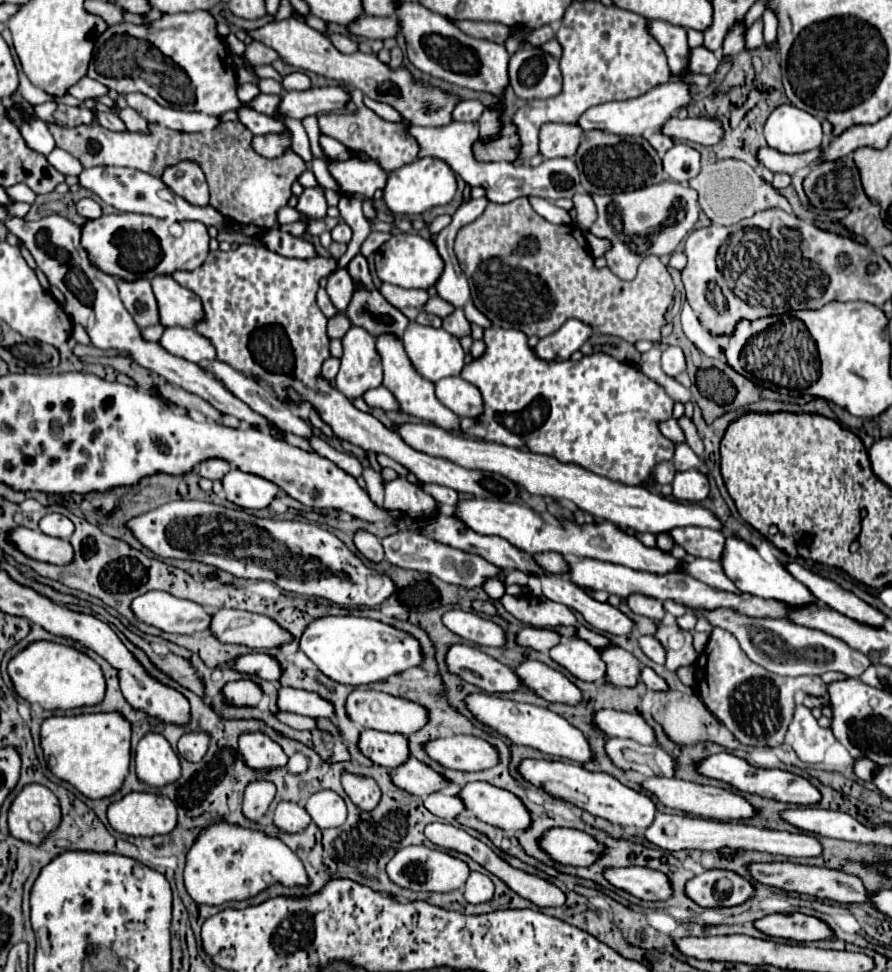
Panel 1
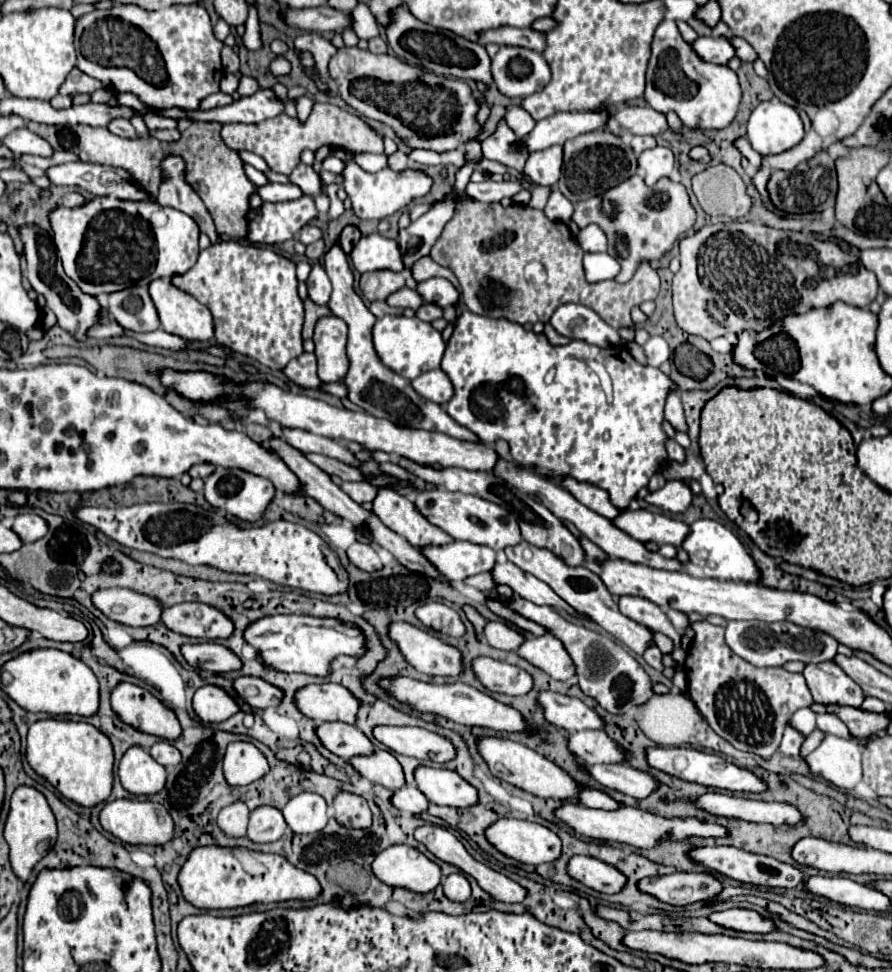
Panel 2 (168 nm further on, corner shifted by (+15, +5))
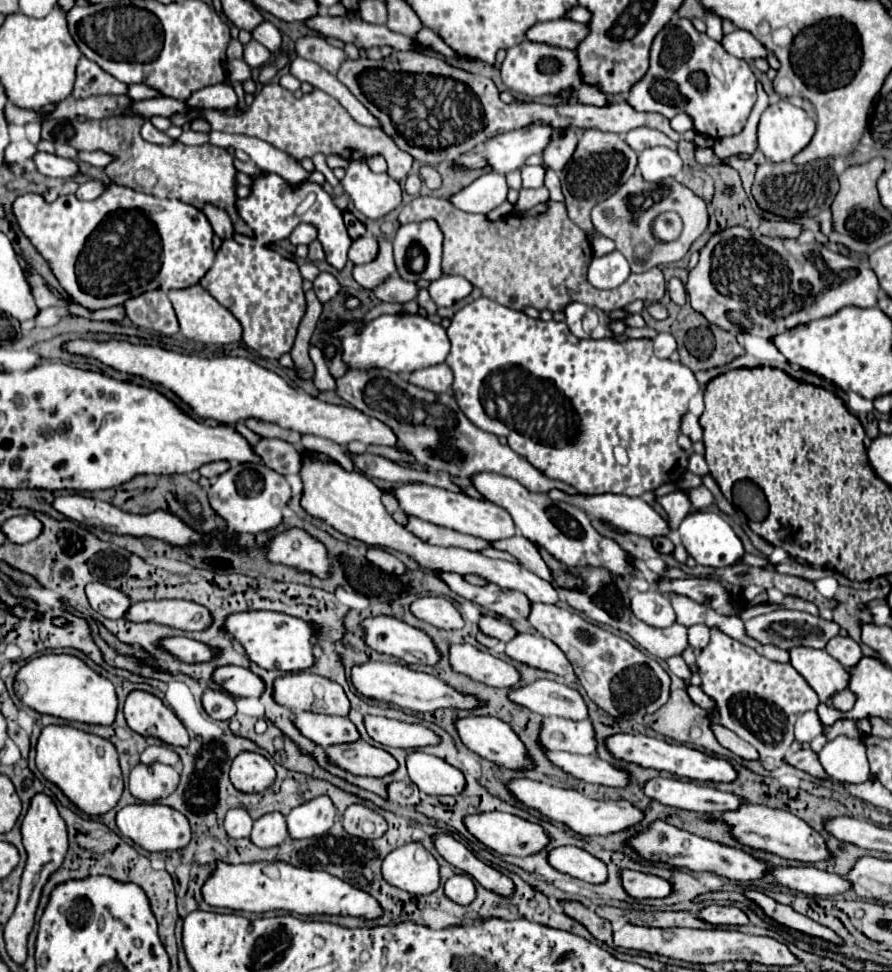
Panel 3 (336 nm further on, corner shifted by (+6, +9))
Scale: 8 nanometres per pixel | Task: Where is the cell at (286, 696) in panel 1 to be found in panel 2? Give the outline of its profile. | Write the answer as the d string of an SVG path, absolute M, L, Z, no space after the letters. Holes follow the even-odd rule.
M254 676L236 678L234 688L246 704L250 704L252 708L258 708L258 710L276 708L276 704L280 704L280 696L284 696L284 692L280 692L280 688L276 688L274 684L268 684L266 680L254 678Z

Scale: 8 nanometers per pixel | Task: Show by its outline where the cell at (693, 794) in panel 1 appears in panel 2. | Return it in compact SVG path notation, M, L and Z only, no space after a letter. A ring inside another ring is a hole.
M596 764L588 770L602 786L624 792L638 800L648 798L660 786L652 774L630 764Z

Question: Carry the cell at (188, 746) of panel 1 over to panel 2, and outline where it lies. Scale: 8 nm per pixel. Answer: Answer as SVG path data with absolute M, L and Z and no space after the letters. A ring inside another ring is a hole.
M158 740L152 748L150 748L150 756L160 762L162 766L174 766L174 764L180 764L182 756L180 756L180 750L176 746L172 746L168 740Z

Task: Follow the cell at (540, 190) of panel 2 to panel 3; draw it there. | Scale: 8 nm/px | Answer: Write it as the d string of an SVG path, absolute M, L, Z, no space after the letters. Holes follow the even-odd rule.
M541 186L541 188L537 188L537 190L527 190L527 188L523 188L523 190L519 192L519 200L517 200L515 208L517 208L517 210L527 210L527 208L539 204L539 202L545 202L547 198L549 198L549 190L547 190L545 186Z

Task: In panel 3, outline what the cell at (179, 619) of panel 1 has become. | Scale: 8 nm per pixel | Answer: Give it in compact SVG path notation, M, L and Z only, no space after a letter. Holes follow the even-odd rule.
M101 582L87 584L85 594L91 608L105 618L123 618L131 606L131 600L123 592L117 592L115 588L109 588Z

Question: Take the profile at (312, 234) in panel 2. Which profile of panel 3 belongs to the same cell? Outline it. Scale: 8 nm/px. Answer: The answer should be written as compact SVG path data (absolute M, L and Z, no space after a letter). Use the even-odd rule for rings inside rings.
M299 224L289 236L291 244L295 244L295 246L297 244L311 244L315 238L317 238L317 230L311 224Z

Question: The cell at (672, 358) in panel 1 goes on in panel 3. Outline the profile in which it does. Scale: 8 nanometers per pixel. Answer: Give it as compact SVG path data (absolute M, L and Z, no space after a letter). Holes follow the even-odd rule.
M661 332L661 334L657 334L657 338L653 342L655 342L655 356L659 356L659 358L669 358L677 348L675 338L671 334Z

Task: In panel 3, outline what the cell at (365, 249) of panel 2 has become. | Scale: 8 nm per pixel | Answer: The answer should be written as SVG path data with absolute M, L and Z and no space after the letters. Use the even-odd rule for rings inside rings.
M369 234L353 240L349 248L349 260L353 264L367 264L377 256L377 240Z

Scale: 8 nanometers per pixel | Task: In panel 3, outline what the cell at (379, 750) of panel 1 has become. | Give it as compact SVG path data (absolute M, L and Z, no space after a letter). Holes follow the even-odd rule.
M299 712L299 714L293 716L293 724L297 724L299 732L305 738L313 740L321 748L359 740L357 728L345 716L327 716L327 714L315 714L315 712Z

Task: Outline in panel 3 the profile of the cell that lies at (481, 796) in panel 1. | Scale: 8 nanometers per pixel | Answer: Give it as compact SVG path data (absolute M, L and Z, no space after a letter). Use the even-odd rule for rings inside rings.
M415 750L407 756L407 774L423 794L459 794L465 788L463 772L447 764L445 760Z

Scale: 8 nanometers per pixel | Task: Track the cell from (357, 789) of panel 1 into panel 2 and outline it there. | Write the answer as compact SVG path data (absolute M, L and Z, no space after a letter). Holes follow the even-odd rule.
M340 792L334 798L334 812L336 812L336 820L342 822L344 826L368 828L372 824L368 802L352 792Z

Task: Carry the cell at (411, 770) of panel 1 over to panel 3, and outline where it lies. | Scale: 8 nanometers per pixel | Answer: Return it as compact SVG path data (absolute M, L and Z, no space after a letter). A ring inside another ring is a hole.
M363 740L325 748L325 756L329 762L355 776L385 776L397 770L397 760L391 754L377 746L369 746Z

